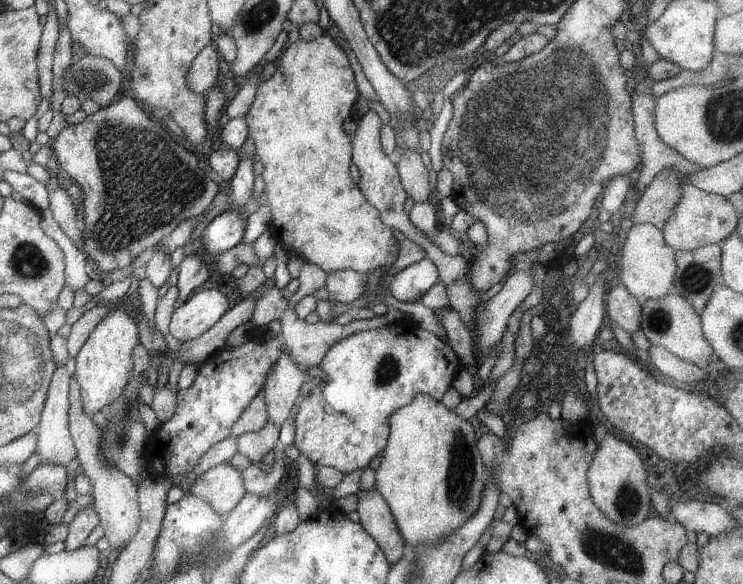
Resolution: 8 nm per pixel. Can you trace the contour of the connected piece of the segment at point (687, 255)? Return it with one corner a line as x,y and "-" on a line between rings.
722,241
690,251
676,250
676,269
671,291
688,300
700,312
714,290
724,284
721,280
720,258

